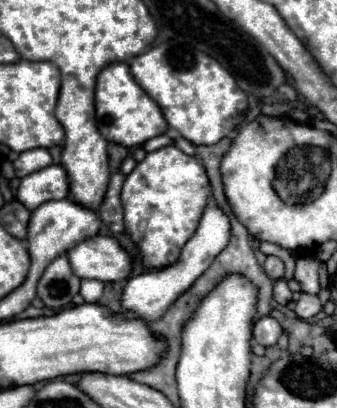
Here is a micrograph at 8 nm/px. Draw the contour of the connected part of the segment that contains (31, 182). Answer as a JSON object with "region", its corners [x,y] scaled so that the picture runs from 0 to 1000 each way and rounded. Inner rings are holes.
{"region":[[[148,402],[119,422],[95,422],[59,441],[47,490],[65,495],[89,520],[142,490],[196,485],[208,471],[202,426],[184,407]]]}

